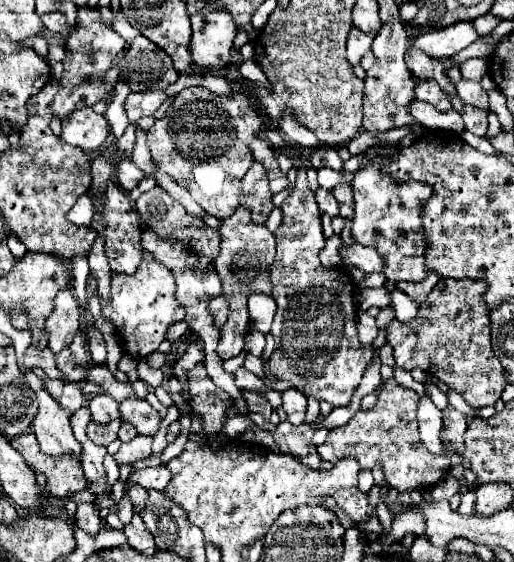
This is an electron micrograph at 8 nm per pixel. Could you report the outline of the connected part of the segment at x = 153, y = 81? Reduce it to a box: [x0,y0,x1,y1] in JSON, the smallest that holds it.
[119,35,179,93]

